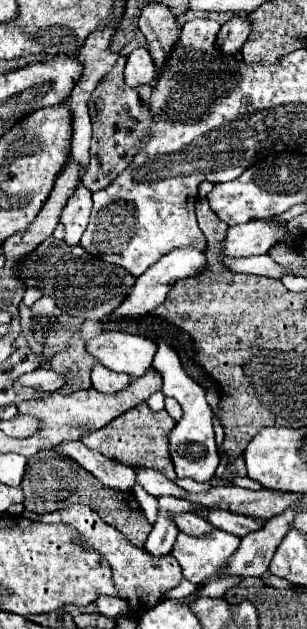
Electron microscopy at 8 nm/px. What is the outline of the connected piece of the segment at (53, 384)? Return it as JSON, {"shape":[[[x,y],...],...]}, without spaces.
{"shape":[[[38,368],[34,372],[28,372],[24,376],[18,378],[22,386],[28,386],[28,388],[34,388],[34,390],[42,390],[42,392],[58,392],[62,390],[70,380],[64,378],[64,374],[58,374],[54,370],[44,370],[44,368]]]}

